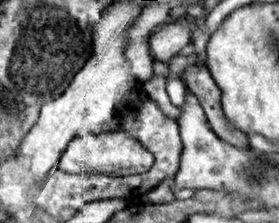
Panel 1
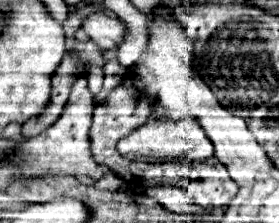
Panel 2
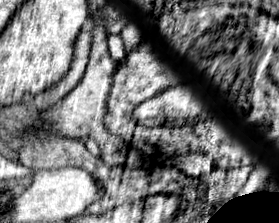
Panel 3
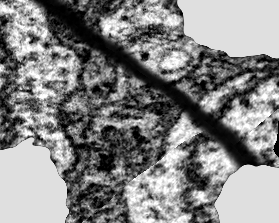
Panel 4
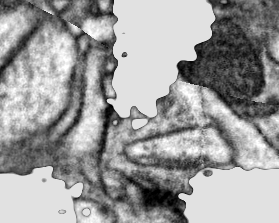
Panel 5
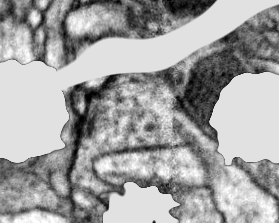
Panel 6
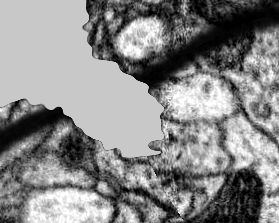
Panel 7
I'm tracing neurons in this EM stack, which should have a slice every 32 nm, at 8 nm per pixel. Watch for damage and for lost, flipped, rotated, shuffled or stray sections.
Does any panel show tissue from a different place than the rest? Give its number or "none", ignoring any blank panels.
4

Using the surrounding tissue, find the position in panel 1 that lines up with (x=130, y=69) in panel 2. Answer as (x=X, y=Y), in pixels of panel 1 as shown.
(x=140, y=82)

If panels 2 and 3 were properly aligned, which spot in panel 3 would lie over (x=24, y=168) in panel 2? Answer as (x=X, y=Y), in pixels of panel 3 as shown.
(x=38, y=136)

